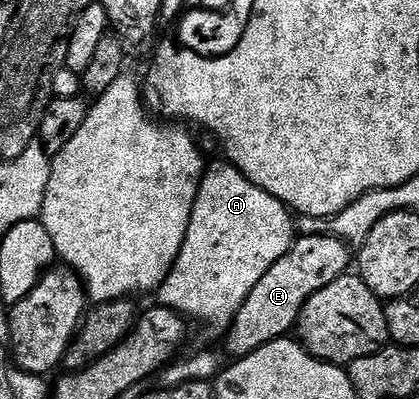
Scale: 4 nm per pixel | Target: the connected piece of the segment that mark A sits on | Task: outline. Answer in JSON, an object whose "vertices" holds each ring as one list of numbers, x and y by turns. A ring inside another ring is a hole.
{"vertices":[[210,163,205,169,205,177,201,180,199,194,191,210,191,222,187,226,179,258,155,296,156,299,161,299,158,300,160,307,175,310,180,316,190,321,198,320,209,328,225,330,233,323,243,302,247,302,247,294,255,290,259,278,263,278,263,274,267,274,267,270,271,270,271,266,275,266,275,262,279,262,279,258,283,258,283,254,287,254,287,250,293,245,295,216,283,202,279,202,279,198,255,186,255,182,248,180,232,164,220,163]]}

